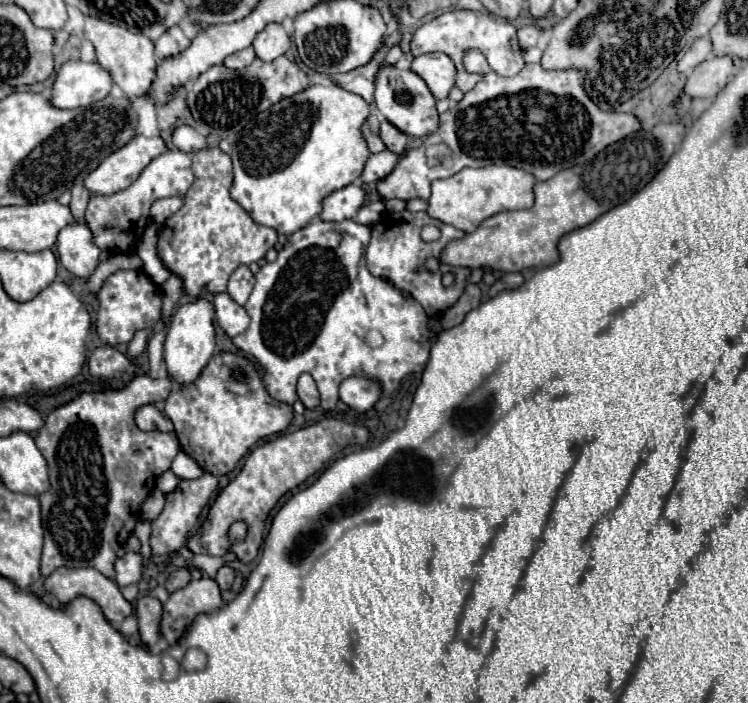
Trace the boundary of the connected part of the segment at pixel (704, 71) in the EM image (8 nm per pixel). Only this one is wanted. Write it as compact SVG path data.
M730 55L710 57L690 73L684 89L690 97L712 99L724 89L730 75L732 75L732 57Z

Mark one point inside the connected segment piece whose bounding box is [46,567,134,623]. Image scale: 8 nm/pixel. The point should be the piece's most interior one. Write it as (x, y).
(67, 583)

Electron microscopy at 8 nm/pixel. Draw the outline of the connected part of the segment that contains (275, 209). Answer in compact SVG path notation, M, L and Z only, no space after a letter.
M312 85L274 103L270 109L256 115L254 123L250 123L234 143L234 183L230 189L232 199L240 203L256 223L268 225L282 235L302 229L320 213L320 201L328 193L342 189L360 177L370 157L368 143L362 135L362 125L368 115L370 103L352 91L342 89L340 85Z

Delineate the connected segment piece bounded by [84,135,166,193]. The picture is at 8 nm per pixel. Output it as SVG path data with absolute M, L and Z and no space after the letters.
M132 137L122 149L108 155L84 181L92 193L116 193L126 189L142 169L160 153L166 151L162 137Z

